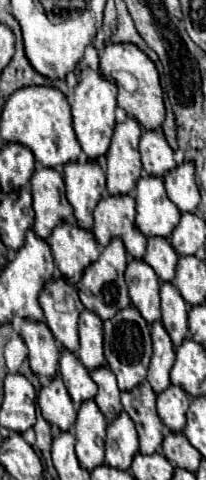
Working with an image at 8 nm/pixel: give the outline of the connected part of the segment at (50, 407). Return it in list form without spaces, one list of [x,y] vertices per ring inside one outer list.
[[[59,374],[41,388],[37,404],[41,408],[43,418],[51,424],[57,426],[59,430],[67,432],[73,428],[77,412],[73,408],[73,402],[67,394],[67,388],[63,386],[63,380],[59,378]]]

